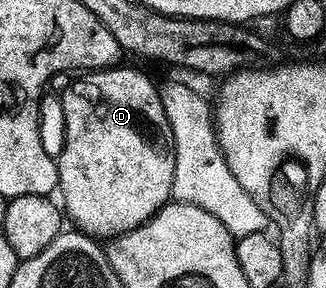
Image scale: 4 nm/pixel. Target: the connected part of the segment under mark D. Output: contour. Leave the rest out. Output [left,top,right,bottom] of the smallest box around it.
[56,65,174,241]

